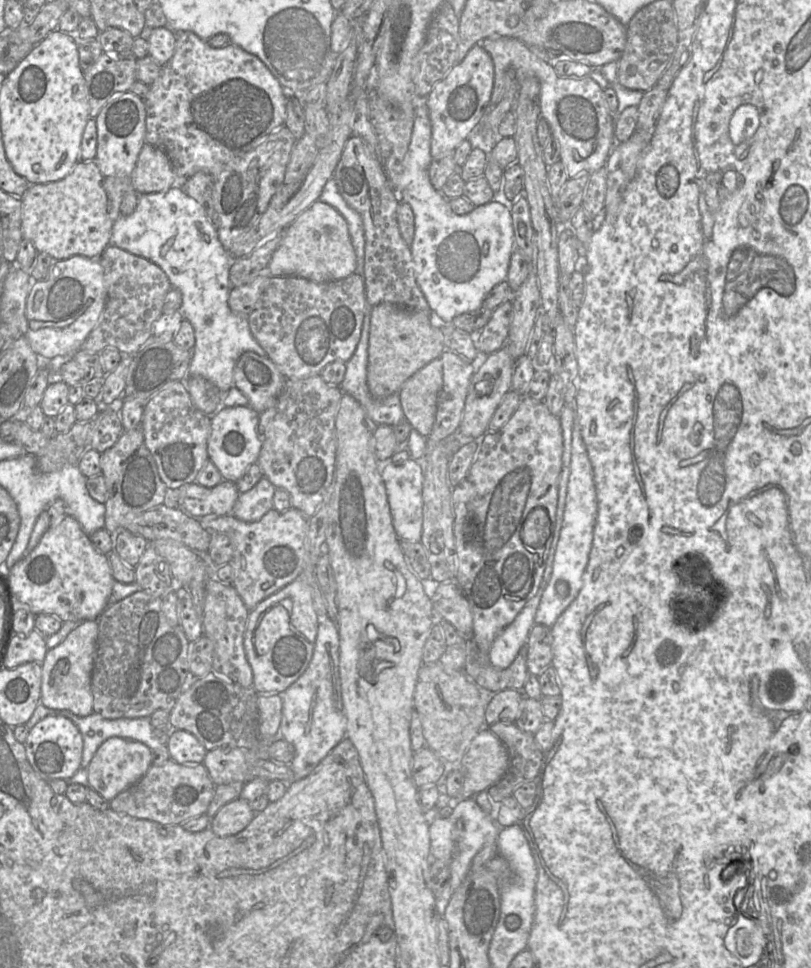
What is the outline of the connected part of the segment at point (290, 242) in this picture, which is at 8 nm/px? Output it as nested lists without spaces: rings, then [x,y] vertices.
[[[321,200],[314,202],[286,227],[268,265],[271,276],[294,275],[318,283],[345,279],[356,273],[356,269],[356,254],[345,218]]]

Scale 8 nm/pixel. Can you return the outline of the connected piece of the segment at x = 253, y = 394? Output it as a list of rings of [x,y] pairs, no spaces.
[[[246,351],[234,368],[234,386],[248,399],[248,405],[258,414],[270,408],[279,395],[285,377],[267,356]]]

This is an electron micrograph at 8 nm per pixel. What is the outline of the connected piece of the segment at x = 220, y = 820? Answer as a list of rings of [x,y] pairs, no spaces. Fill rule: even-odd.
[[[235,798],[223,805],[211,818],[210,829],[219,837],[234,835],[242,831],[256,812],[242,798]]]

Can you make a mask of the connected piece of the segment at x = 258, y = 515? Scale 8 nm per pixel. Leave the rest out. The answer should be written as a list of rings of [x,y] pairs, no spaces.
[[[262,477],[253,488],[239,494],[231,514],[244,522],[260,520],[273,509],[275,491],[276,487],[266,477]]]

